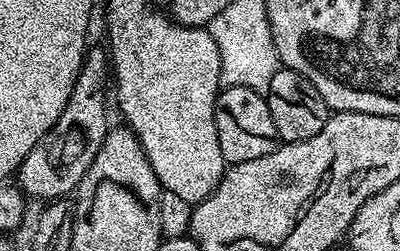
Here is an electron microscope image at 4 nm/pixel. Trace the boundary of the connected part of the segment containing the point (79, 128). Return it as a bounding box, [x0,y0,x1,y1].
[17,44,109,199]

